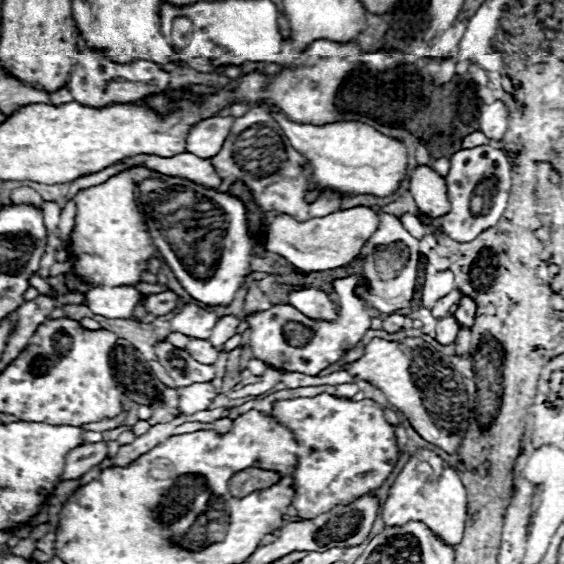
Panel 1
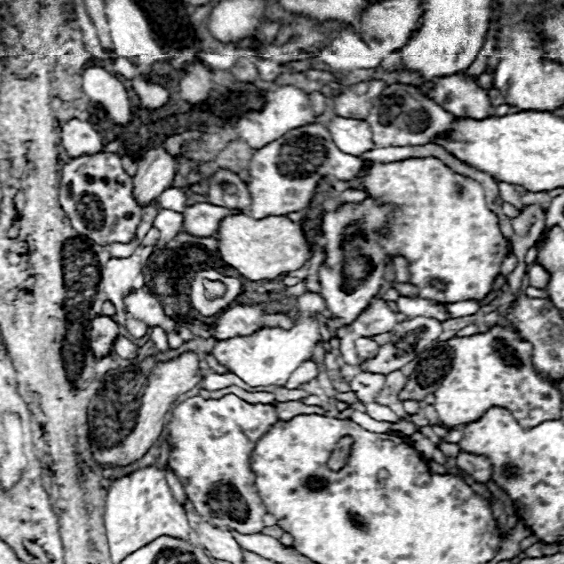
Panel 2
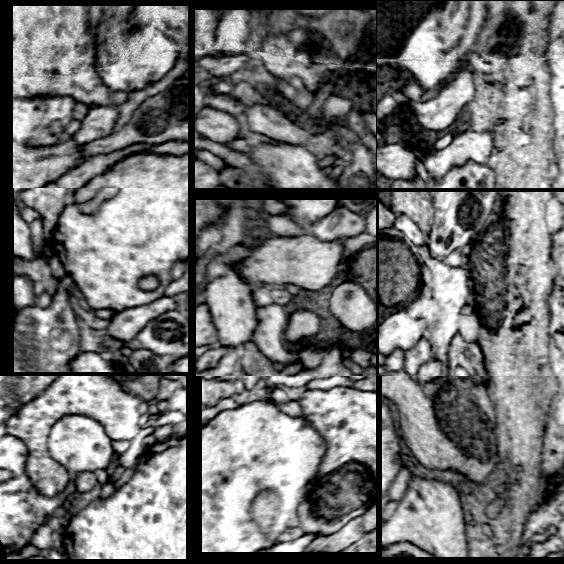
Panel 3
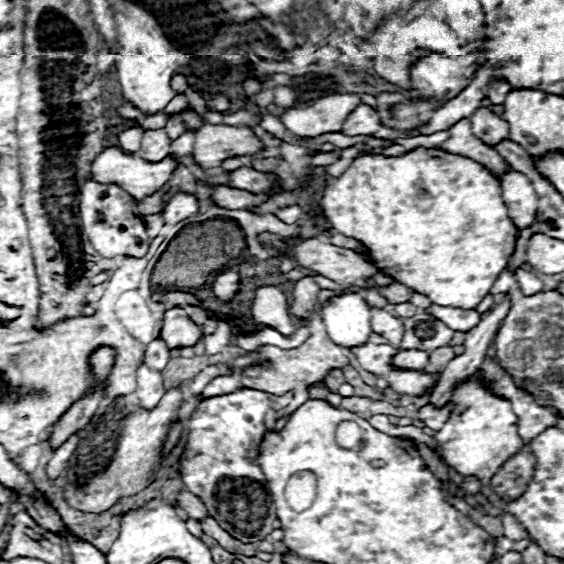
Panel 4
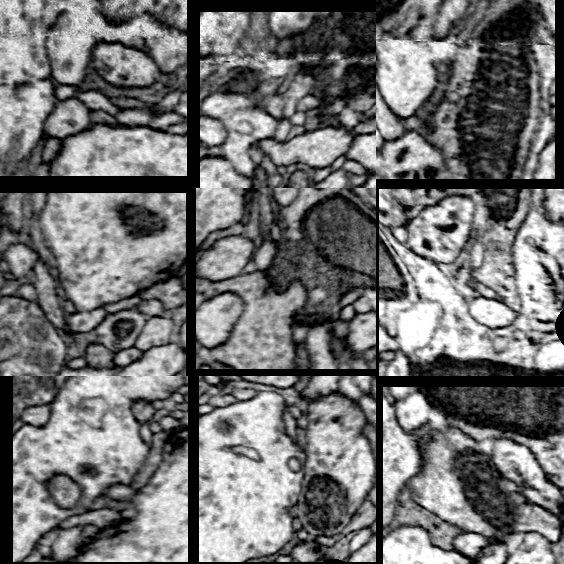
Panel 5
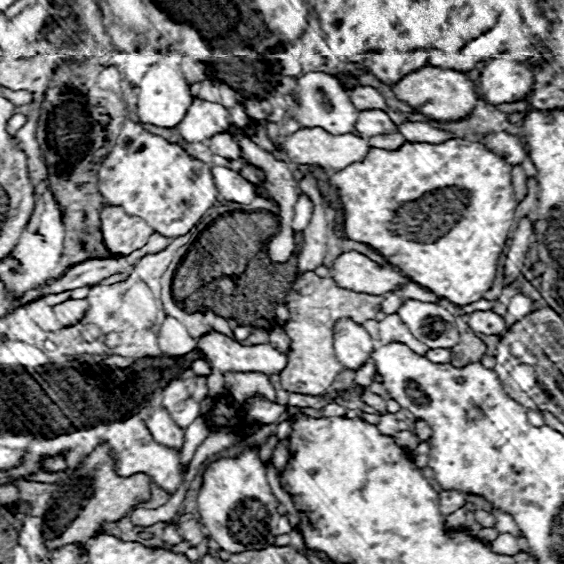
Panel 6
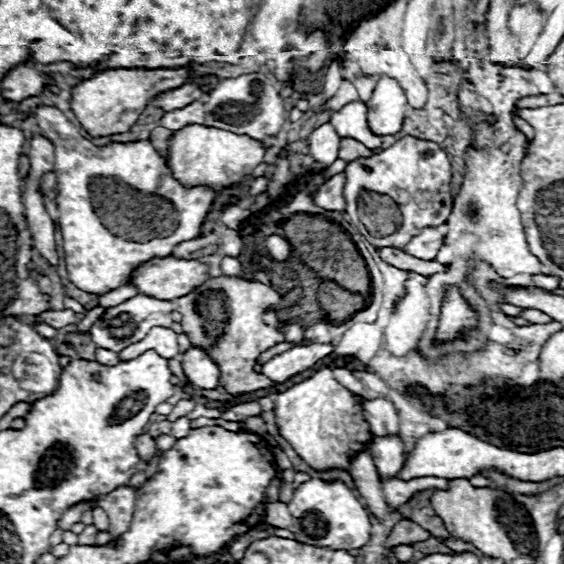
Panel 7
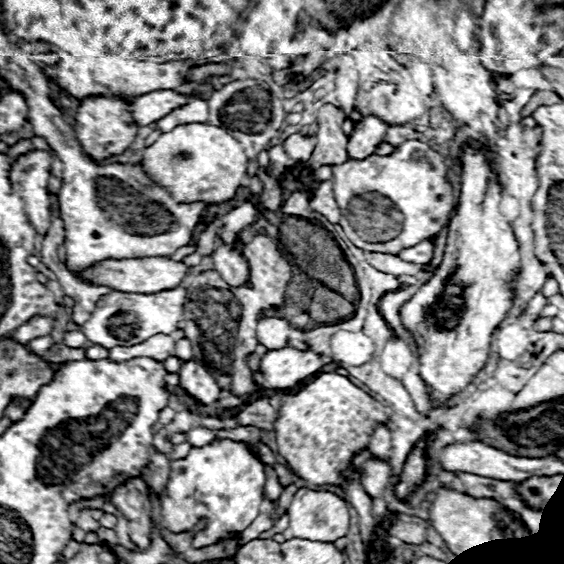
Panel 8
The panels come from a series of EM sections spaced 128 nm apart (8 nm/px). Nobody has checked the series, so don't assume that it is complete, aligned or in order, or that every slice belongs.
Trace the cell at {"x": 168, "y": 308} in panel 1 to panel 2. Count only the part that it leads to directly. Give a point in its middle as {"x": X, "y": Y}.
{"x": 411, "y": 308}

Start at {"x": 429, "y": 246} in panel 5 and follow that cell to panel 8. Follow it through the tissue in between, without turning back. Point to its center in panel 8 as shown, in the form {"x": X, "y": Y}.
{"x": 423, "y": 253}

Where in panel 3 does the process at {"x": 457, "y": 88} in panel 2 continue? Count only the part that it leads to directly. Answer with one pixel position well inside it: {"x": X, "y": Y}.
{"x": 99, "y": 122}

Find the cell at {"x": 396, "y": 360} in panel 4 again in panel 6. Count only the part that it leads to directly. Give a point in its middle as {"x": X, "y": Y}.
{"x": 441, "y": 356}

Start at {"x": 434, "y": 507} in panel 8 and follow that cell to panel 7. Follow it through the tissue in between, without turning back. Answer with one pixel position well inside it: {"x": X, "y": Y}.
{"x": 500, "y": 527}

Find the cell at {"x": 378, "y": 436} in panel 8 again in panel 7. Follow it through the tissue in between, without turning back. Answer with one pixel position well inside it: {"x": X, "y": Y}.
{"x": 380, "y": 414}

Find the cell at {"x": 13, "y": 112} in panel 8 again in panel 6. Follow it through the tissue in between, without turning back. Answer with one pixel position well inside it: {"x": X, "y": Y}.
{"x": 504, "y": 80}

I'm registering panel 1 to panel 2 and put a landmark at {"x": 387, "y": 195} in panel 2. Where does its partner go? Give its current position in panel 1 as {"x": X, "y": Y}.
{"x": 176, "y": 195}

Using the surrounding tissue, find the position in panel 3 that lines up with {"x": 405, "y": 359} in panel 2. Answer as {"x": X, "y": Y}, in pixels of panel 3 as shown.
{"x": 182, "y": 357}

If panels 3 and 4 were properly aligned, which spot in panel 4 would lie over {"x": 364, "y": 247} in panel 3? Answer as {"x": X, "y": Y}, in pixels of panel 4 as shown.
{"x": 217, "y": 235}

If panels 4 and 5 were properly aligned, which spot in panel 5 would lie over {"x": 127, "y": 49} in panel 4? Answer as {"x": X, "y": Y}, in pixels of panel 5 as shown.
{"x": 436, "y": 36}

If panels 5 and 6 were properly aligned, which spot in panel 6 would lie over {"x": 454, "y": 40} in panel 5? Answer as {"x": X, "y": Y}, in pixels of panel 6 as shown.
{"x": 110, "y": 52}

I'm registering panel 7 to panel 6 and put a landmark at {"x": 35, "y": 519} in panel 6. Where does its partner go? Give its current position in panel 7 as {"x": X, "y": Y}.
{"x": 539, "y": 518}

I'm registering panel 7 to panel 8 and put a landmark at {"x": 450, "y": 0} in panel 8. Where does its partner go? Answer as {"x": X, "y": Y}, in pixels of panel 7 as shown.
{"x": 445, "y": 2}

